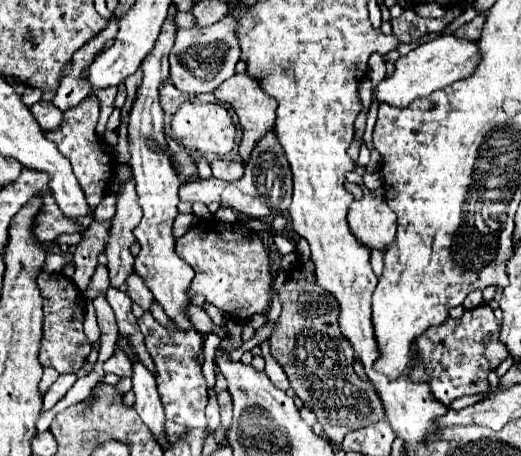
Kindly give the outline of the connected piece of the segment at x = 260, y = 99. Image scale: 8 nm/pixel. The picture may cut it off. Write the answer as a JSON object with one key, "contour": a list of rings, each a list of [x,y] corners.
{"contour":[[[238,72],[232,78],[228,78],[226,82],[222,82],[222,86],[218,86],[214,90],[214,96],[218,102],[230,104],[234,108],[234,112],[238,114],[242,130],[244,130],[242,144],[240,144],[238,152],[242,156],[242,162],[248,162],[248,156],[250,156],[256,140],[260,140],[274,126],[278,102],[274,102],[274,98],[270,98],[270,94],[266,94],[262,90],[262,82],[258,82],[258,78],[250,78],[250,74],[246,74],[246,72]]]}

